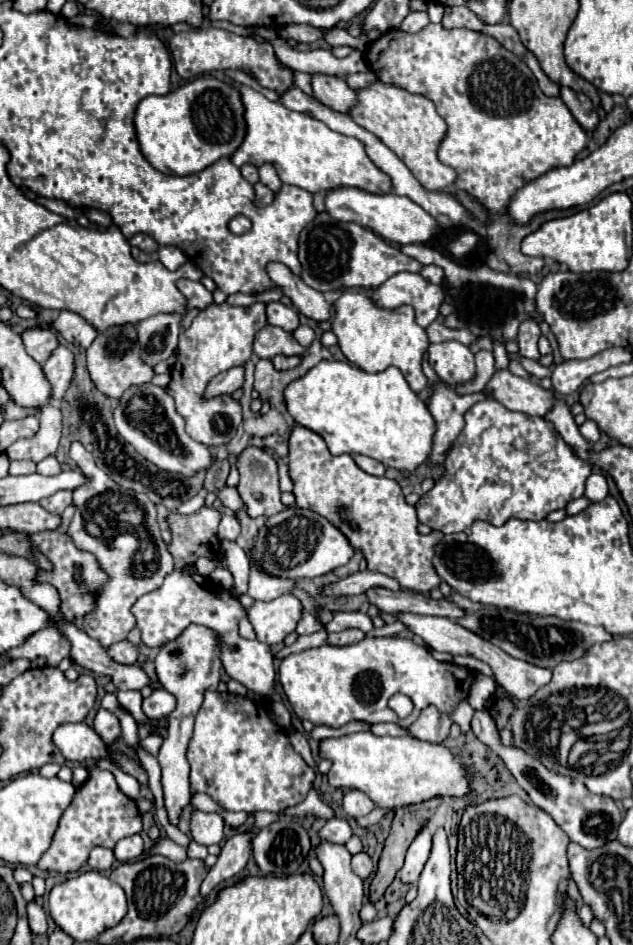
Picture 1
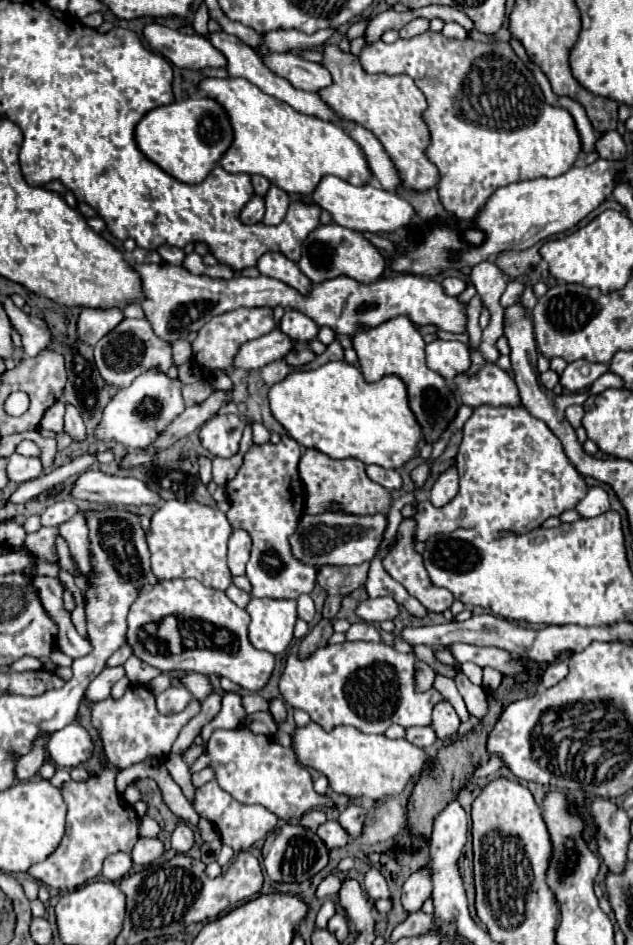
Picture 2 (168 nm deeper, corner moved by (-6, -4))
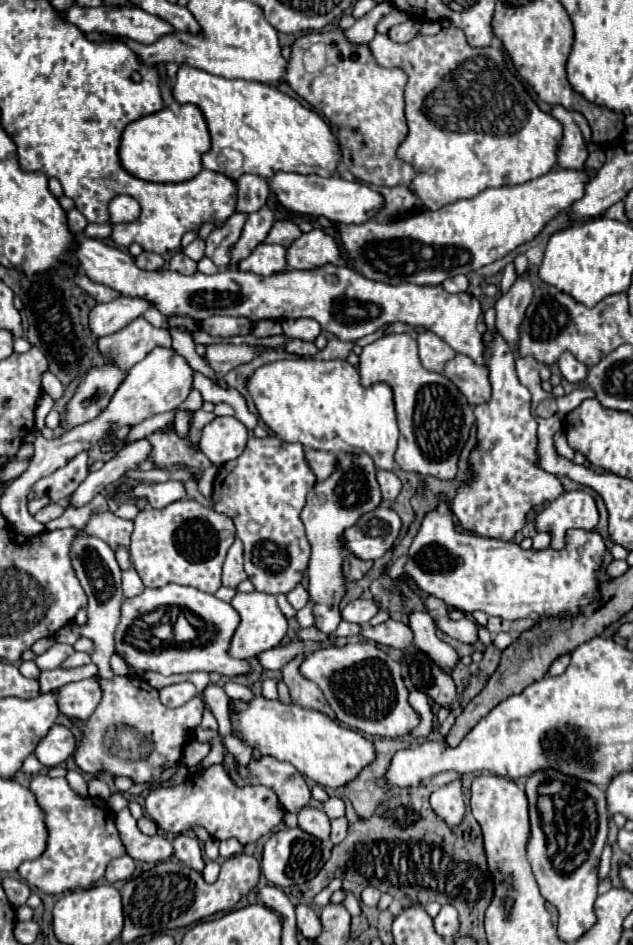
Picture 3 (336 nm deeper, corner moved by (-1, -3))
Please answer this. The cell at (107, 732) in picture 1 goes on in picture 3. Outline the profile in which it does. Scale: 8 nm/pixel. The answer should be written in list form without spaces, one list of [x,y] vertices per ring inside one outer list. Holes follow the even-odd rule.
[[[47,774],[33,776],[31,792],[45,808],[49,840],[47,850],[37,860],[23,862],[19,866],[19,874],[29,886],[35,886],[45,894],[63,894],[75,888],[89,888],[103,878],[109,860],[125,854],[125,846],[115,826],[115,812],[105,800],[79,796],[65,778],[49,778]]]

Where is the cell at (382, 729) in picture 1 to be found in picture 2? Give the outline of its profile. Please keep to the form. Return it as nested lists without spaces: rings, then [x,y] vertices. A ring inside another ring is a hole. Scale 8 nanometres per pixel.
[[[408,727],[406,729],[406,739],[410,743],[414,743],[418,747],[426,747],[426,749],[436,745],[436,741],[438,741],[438,737],[436,737],[432,727]]]

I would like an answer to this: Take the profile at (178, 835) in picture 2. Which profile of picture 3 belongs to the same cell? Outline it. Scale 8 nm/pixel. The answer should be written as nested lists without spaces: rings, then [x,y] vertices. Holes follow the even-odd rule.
[[[177,834],[173,840],[171,840],[171,846],[173,846],[173,854],[175,858],[179,858],[181,862],[189,864],[191,868],[195,870],[203,870],[203,856],[201,856],[201,848],[199,848],[199,840],[189,836],[189,834]]]

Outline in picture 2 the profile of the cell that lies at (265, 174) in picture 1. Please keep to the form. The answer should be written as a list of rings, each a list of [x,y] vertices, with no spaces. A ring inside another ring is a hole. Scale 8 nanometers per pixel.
[[[272,185],[268,195],[264,197],[264,201],[266,201],[266,213],[264,213],[262,223],[264,225],[278,225],[288,211],[288,203],[290,203],[288,195],[282,189],[278,189],[276,185]]]

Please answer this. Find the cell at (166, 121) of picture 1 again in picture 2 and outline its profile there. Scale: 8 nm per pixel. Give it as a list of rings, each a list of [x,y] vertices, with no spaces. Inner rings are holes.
[[[198,97],[148,111],[136,125],[134,139],[144,157],[164,173],[182,183],[200,183],[230,147],[232,127],[220,103],[210,97]]]

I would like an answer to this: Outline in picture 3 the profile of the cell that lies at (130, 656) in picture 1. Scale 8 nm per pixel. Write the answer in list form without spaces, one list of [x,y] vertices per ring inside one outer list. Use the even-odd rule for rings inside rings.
[[[93,676],[59,688],[57,702],[65,716],[77,718],[79,722],[87,722],[89,716],[95,712],[97,704],[101,702],[101,696],[103,690],[99,684],[99,676]]]

